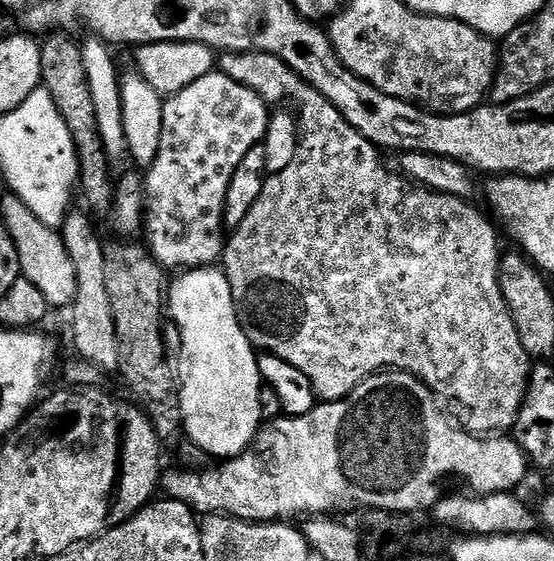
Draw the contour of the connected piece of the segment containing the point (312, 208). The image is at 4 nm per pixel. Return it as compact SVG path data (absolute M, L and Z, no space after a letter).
M228 52L221 57L220 71L225 76L231 76L236 82L240 82L244 86L248 86L256 94L260 94L263 100L273 102L281 96L298 96L298 100L302 103L302 116L300 112L300 143L298 145L298 153L293 162L284 170L267 175L266 184L262 188L260 198L256 198L256 202L252 206L252 210L248 210L248 214L244 218L244 222L240 222L240 226L233 229L229 233L226 247L224 249L224 271L231 283L232 298L237 304L238 311L241 315L243 329L246 331L247 338L250 339L255 349L261 350L263 353L279 356L284 358L284 362L288 362L292 366L296 366L296 370L304 370L304 374L308 374L308 378L314 387L314 395L319 401L329 402L331 400L343 400L349 392L356 390L356 386L360 386L360 382L364 382L374 373L383 370L397 370L399 372L411 372L413 376L424 381L428 387L434 390L434 395L441 398L443 401L451 400L458 407L458 416L456 420L465 431L471 434L506 434L517 425L518 415L520 414L520 406L526 397L526 387L530 381L530 369L532 367L532 359L525 352L524 346L520 342L520 334L517 333L516 325L513 321L512 314L509 312L509 306L506 304L505 296L502 293L501 282L499 280L500 273L500 251L498 252L498 232L492 225L486 221L486 216L482 212L477 212L470 205L469 199L460 196L449 196L443 192L432 192L428 188L423 188L421 184L415 184L413 180L405 175L393 172L388 165L382 161L383 153L372 142L368 142L368 138L364 138L359 132L354 129L340 114L340 110L336 110L336 106L332 106L332 102L328 102L328 98L324 98L324 94L320 94L313 86L301 80L288 65L276 58L276 54L268 54L267 52Z

